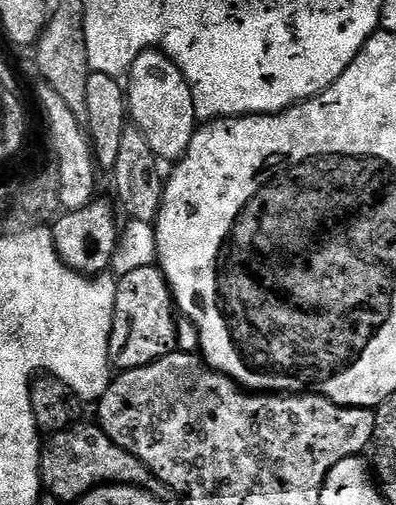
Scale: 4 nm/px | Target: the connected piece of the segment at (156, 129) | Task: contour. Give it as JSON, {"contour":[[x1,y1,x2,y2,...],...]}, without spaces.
{"contour":[[151,50,140,53,136,62,132,62,128,79,130,84,128,80,125,85,126,103,133,127,139,128,144,134,148,146,158,155,159,161,181,160,188,142,192,142,195,128,200,124,196,106,192,102,192,90,182,77,182,71,163,52]]}

